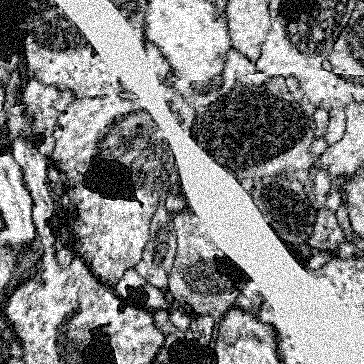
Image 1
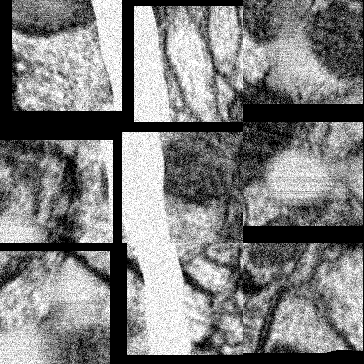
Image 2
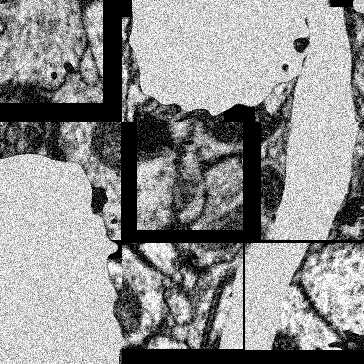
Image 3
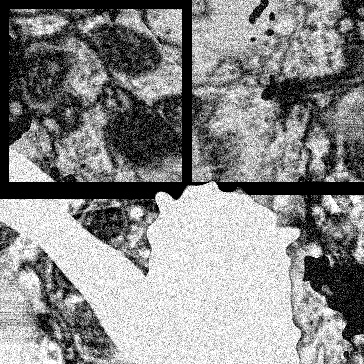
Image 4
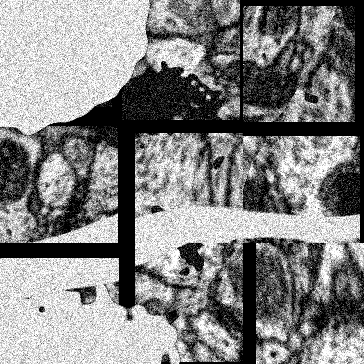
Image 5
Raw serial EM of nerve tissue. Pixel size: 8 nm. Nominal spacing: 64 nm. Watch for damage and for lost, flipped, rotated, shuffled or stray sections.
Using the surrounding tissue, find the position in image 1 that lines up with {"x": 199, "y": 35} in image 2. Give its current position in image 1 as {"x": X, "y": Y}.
{"x": 212, "y": 16}

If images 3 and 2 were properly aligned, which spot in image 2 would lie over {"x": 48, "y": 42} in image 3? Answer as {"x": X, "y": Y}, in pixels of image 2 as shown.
{"x": 71, "y": 79}

